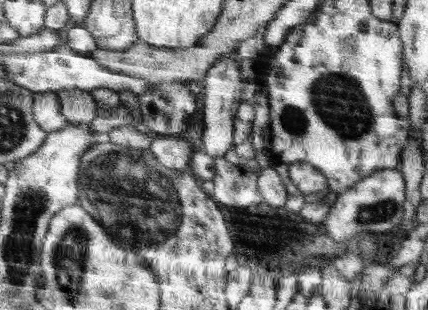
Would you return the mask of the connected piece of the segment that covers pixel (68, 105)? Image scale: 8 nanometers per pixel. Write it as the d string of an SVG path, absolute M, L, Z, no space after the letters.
M60 89L56 91L60 99L60 111L69 123L87 124L95 117L95 103L88 91L75 89Z

